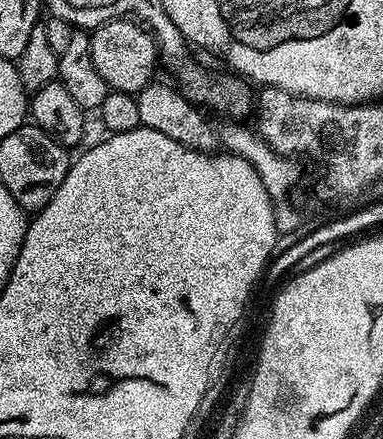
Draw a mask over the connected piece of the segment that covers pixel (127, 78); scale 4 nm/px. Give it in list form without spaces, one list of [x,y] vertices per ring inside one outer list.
[[[132,18],[109,20],[106,24],[92,29],[91,62],[95,62],[95,70],[99,70],[99,78],[107,82],[110,90],[115,92],[138,93],[154,83],[153,71],[159,68],[157,43],[152,32],[146,30]]]

